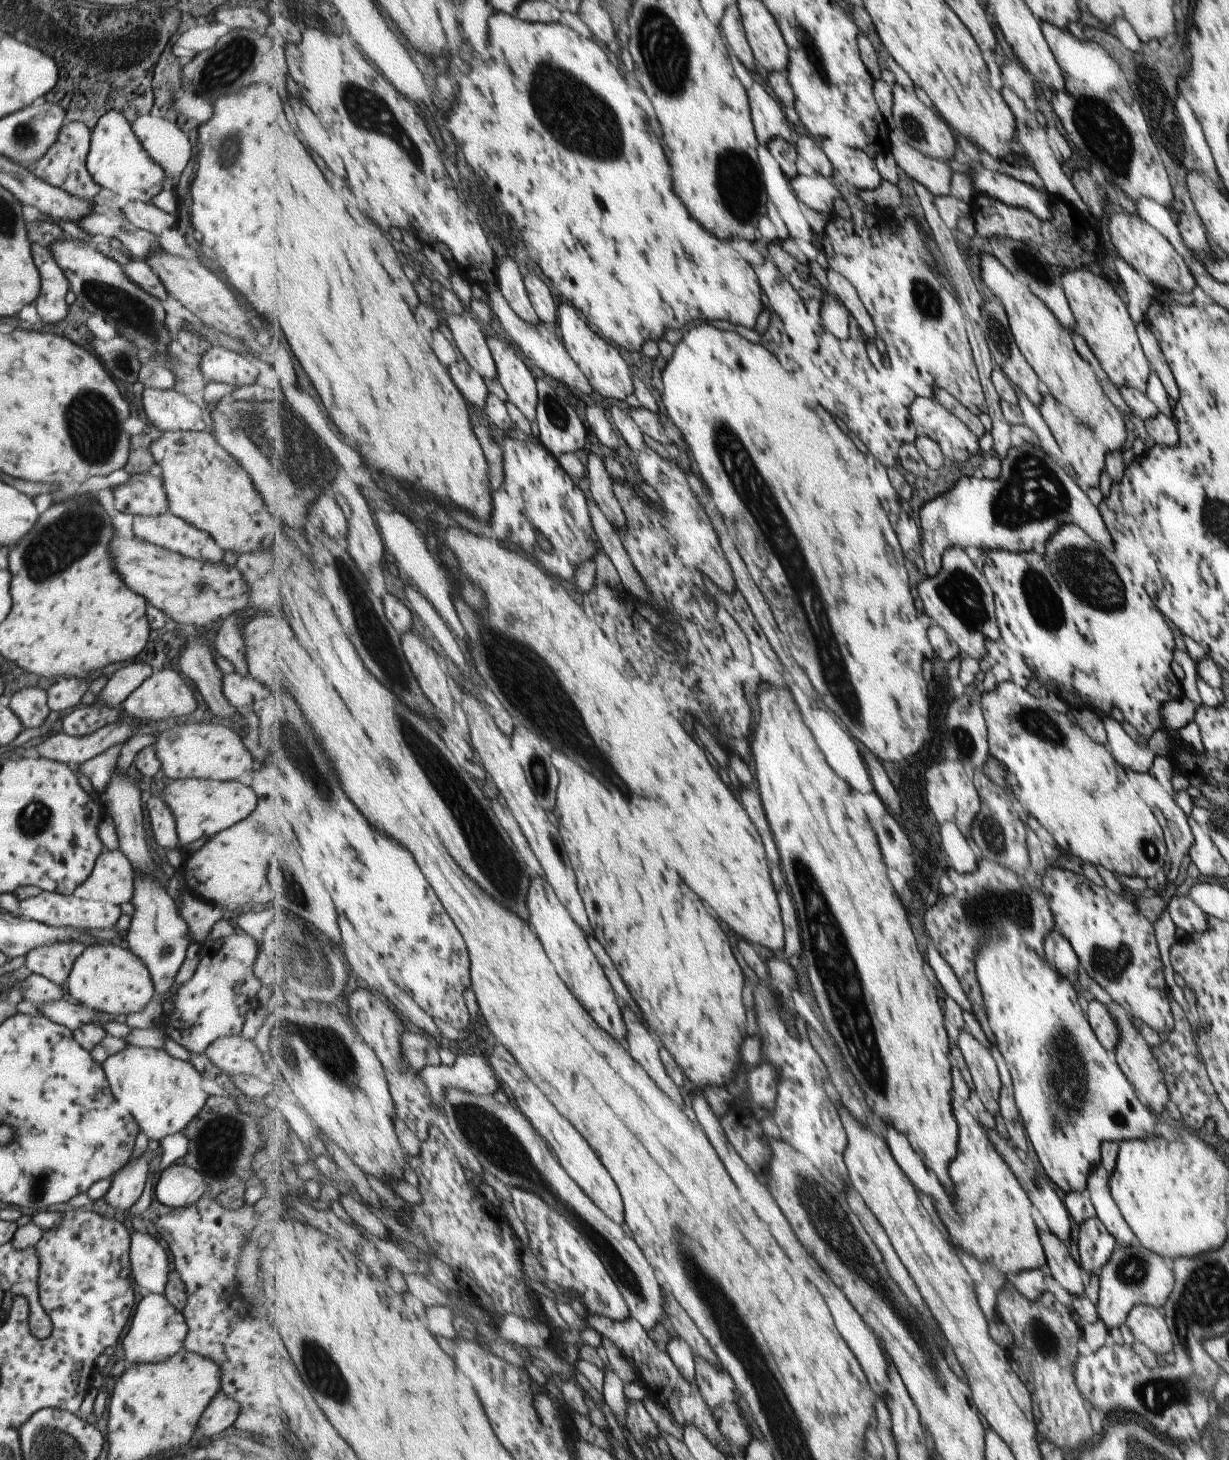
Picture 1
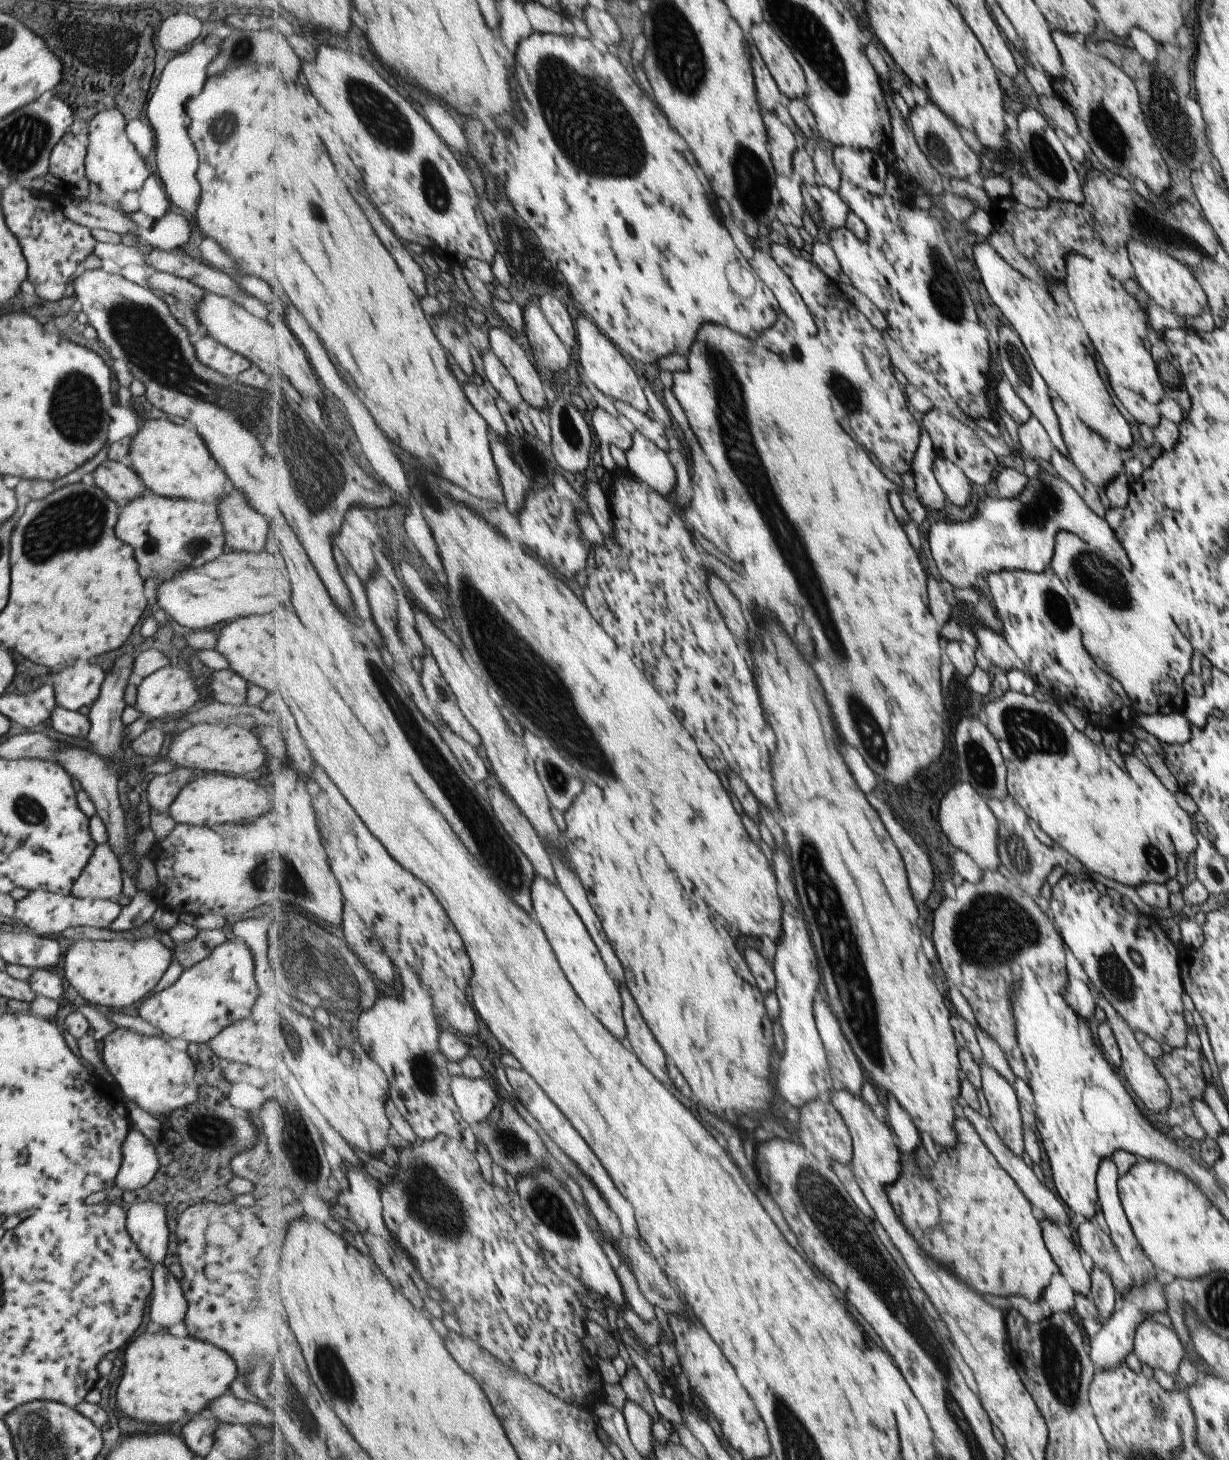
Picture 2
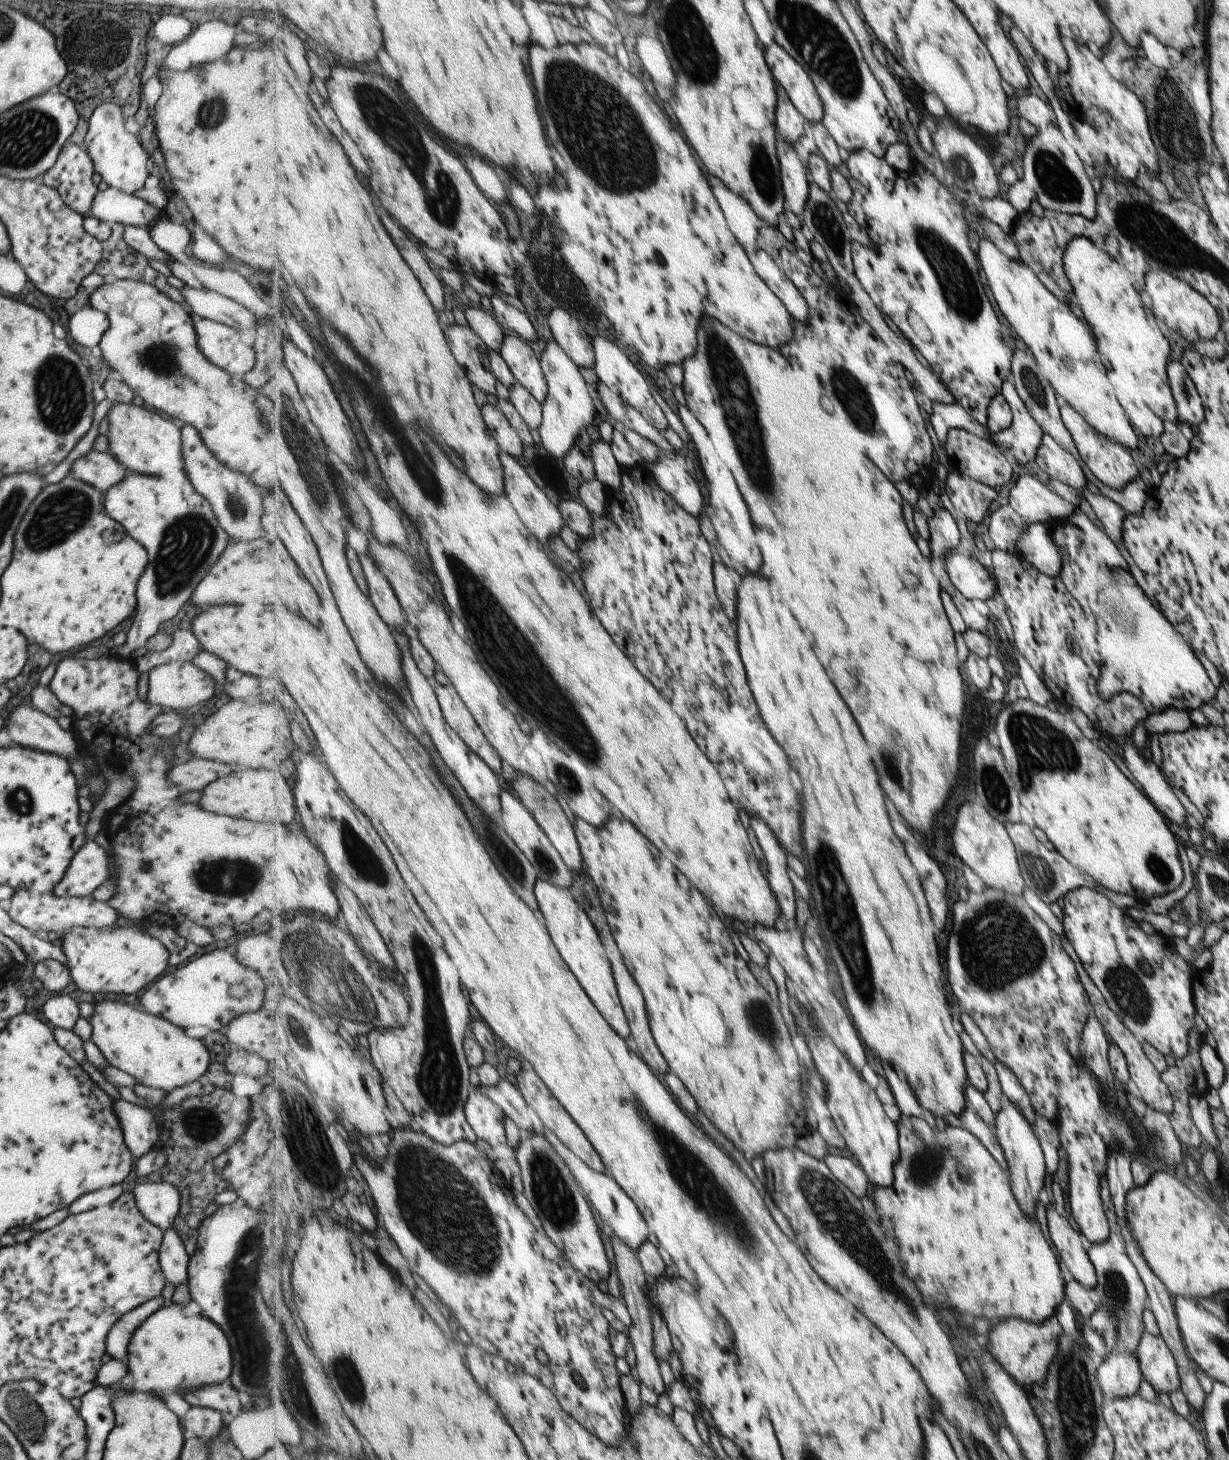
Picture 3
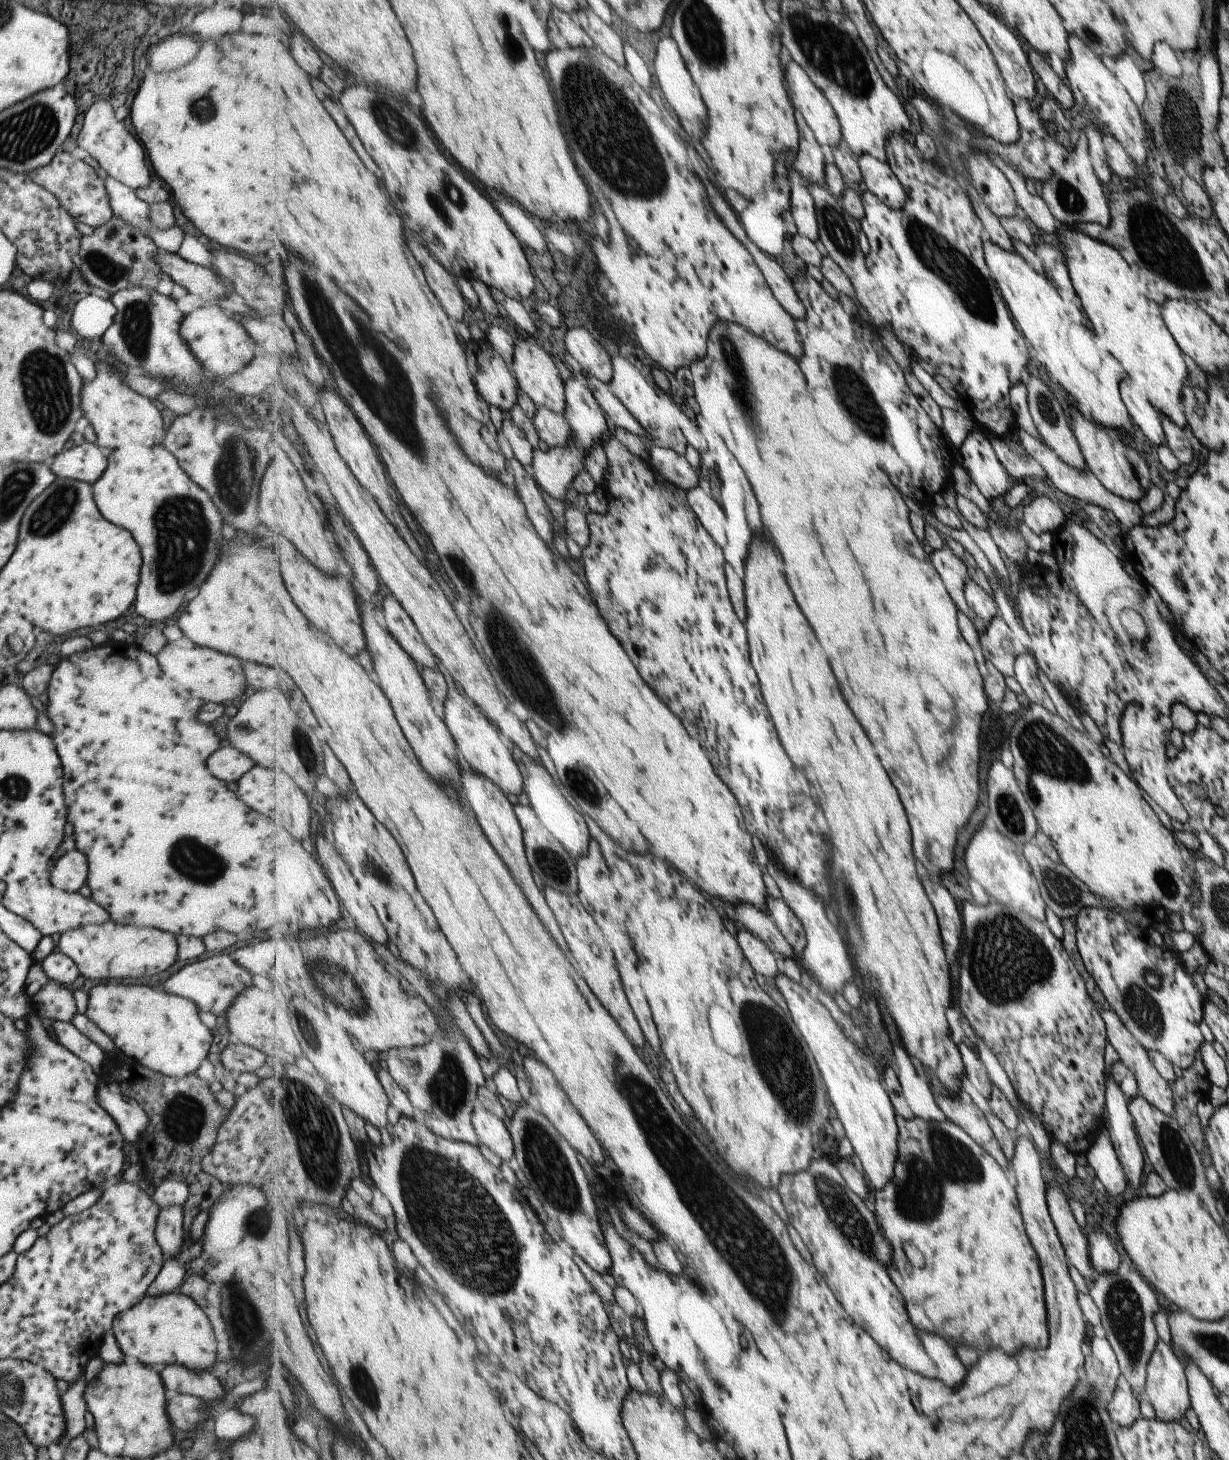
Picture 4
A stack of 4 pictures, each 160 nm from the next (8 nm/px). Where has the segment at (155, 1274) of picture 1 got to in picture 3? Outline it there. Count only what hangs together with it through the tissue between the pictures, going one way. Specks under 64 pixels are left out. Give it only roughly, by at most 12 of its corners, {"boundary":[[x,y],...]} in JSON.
{"boundary":[[167,1181],[132,1189],[145,1220],[163,1232],[172,1226],[180,1194]]}

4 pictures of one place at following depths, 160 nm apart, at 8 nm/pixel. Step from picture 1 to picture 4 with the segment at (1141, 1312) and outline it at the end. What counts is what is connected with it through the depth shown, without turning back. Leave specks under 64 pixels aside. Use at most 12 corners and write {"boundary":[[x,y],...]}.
{"boundary":[[1157,1339],[1144,1394],[1154,1418],[1179,1421],[1190,1408],[1183,1364]]}

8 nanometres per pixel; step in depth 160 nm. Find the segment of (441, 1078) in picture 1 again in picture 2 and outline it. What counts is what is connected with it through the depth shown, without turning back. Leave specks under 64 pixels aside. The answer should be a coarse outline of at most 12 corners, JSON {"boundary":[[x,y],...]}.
{"boundary":[[452,1079],[461,1114],[472,1127],[489,1121],[500,1102],[491,1080]]}

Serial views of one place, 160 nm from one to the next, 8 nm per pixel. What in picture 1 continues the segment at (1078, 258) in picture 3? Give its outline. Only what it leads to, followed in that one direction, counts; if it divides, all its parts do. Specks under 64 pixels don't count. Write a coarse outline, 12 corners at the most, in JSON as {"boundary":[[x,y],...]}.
{"boundary":[[1101,276],[1060,278],[1077,332],[1117,387],[1149,374],[1125,304]]}

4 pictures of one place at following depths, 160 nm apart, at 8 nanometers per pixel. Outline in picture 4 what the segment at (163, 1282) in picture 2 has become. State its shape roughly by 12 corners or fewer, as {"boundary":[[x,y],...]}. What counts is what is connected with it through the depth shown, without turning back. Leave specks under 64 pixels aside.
{"boundary":[[158,1208],[153,1232],[164,1257],[181,1255],[182,1208]]}

